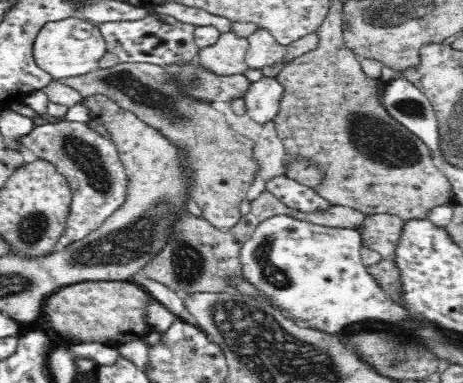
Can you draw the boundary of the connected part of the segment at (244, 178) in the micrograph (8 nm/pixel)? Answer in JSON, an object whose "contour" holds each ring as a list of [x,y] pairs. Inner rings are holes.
{"contour":[[[119,62],[113,67],[99,68],[91,71],[91,73],[65,78],[59,80],[59,82],[75,89],[85,99],[105,95],[109,100],[115,101],[123,110],[131,111],[135,116],[139,116],[139,120],[143,120],[145,124],[159,130],[173,144],[186,149],[189,154],[191,172],[195,174],[190,189],[190,198],[199,206],[205,219],[211,225],[220,232],[227,233],[243,217],[240,203],[245,199],[249,185],[253,183],[253,178],[255,178],[258,169],[253,158],[254,142],[232,129],[232,126],[227,123],[225,115],[215,111],[212,105],[186,99],[179,86],[175,86],[171,82],[165,82],[165,77],[167,77],[165,68],[150,63]]]}

